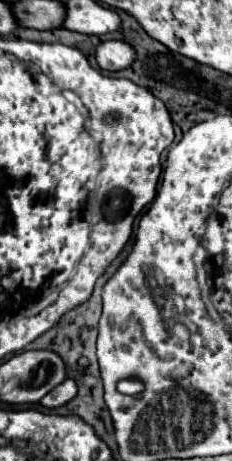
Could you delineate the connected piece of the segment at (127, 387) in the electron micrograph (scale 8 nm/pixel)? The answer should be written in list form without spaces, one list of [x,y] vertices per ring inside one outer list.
[[[123,379],[123,381],[119,381],[117,389],[121,393],[125,393],[125,395],[135,395],[135,393],[139,393],[143,389],[143,383],[139,379]]]

